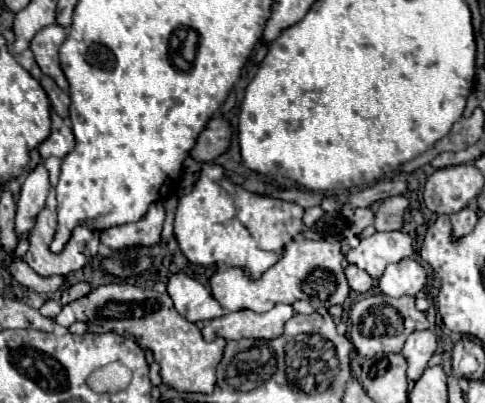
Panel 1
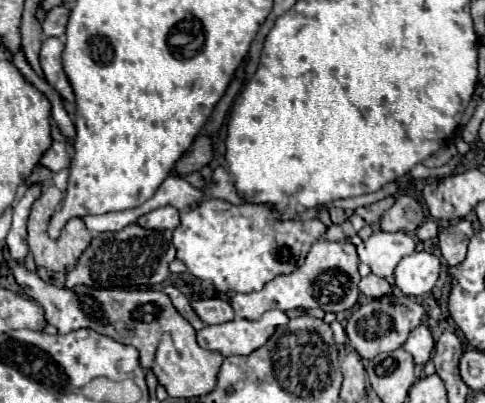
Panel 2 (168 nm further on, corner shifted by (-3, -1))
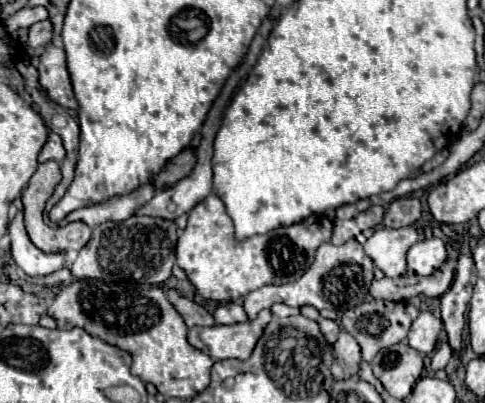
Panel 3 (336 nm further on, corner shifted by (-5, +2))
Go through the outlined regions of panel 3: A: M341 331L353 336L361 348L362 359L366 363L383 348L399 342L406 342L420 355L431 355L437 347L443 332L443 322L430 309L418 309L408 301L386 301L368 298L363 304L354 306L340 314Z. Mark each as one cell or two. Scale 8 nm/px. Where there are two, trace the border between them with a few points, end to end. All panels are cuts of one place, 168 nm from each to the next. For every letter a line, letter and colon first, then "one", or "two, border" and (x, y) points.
A: two, border (422, 309), (411, 322), (406, 334), (406, 341)

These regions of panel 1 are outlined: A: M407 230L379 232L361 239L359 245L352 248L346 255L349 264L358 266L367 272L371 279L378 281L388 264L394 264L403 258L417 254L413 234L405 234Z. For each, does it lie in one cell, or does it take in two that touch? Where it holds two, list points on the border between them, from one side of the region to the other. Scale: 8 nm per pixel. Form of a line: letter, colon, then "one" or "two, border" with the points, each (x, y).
A: one

